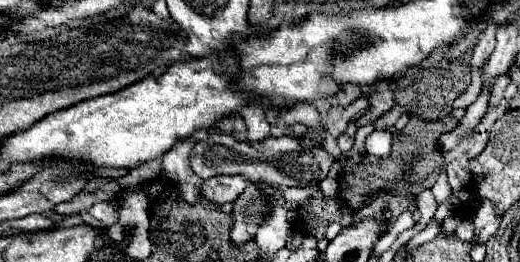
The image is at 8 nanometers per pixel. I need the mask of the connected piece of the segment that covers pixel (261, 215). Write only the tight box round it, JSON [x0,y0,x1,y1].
[231,184,267,244]

